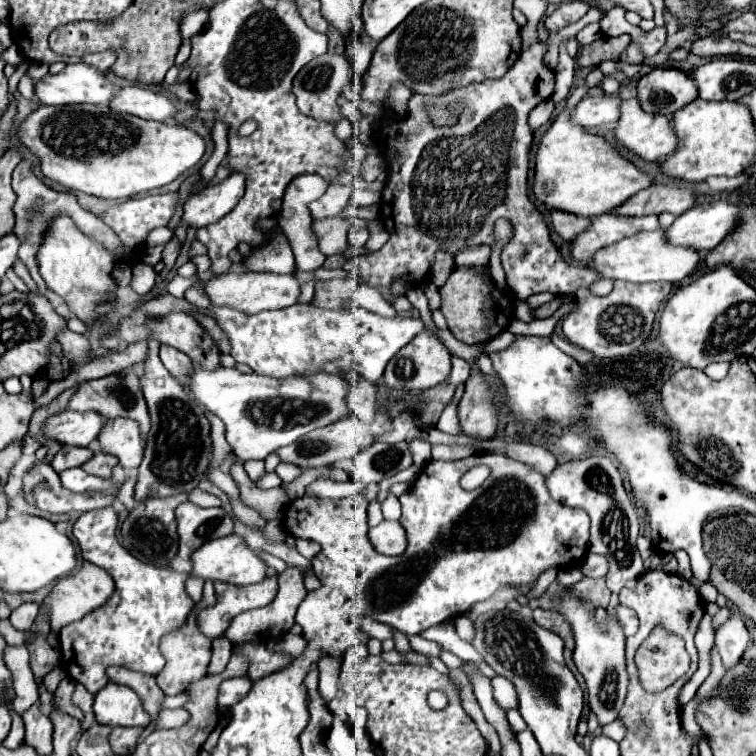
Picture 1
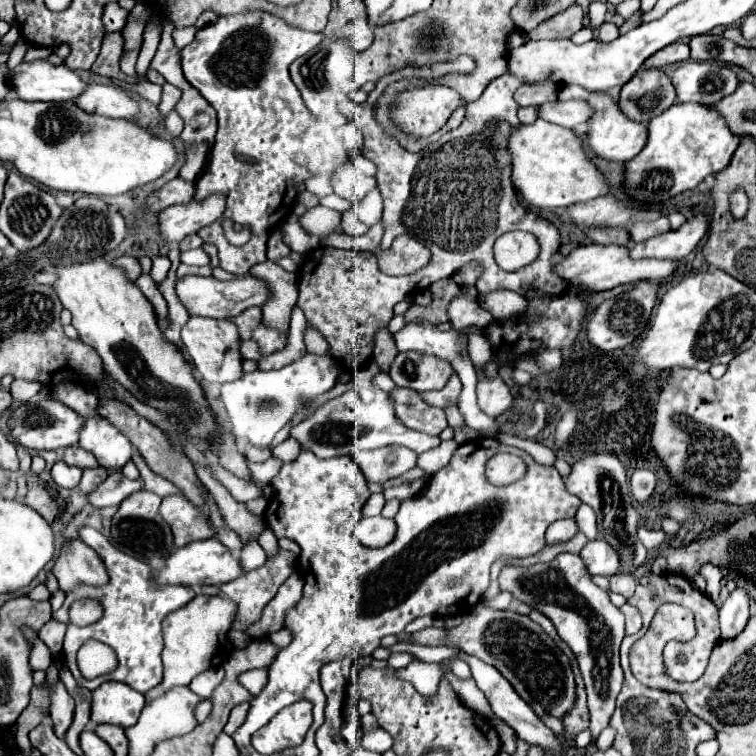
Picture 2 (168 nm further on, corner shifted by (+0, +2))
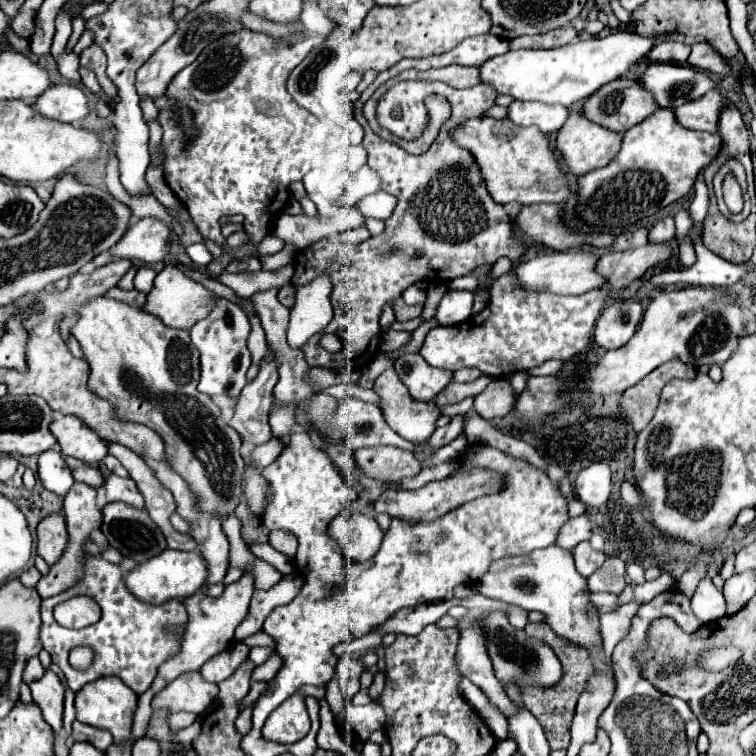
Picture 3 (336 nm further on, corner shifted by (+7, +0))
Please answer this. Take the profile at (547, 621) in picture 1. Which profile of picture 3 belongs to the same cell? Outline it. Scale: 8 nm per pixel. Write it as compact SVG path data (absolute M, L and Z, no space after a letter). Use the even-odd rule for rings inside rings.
M528 623L524 631L526 631L526 635L532 635L534 639L552 647L552 651L556 653L556 657L562 663L562 679L556 683L556 687L548 687L548 689L542 689L542 687L526 687L524 689L522 687L520 689L522 701L524 701L526 709L540 721L550 747L552 749L566 749L570 743L568 729L570 729L570 723L574 717L574 709L576 709L578 697L584 691L590 675L594 675L594 663L584 647L578 647L576 643L570 643L568 639L554 635L554 631L550 631L550 627L546 627L546 623Z

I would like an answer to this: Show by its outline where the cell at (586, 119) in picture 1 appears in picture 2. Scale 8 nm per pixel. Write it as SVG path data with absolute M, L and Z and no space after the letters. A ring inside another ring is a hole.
M553 101L553 103L543 103L539 107L539 117L551 123L557 123L561 127L567 129L575 129L581 123L589 121L589 113L593 113L593 109L589 109L589 105L585 105L585 101Z

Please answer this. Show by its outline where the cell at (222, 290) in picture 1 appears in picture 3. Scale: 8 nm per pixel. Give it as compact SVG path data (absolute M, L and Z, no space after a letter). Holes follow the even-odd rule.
M164 267L156 275L154 289L146 295L146 303L142 305L142 309L146 313L158 317L166 327L172 327L172 329L190 329L194 323L198 323L200 319L204 319L210 313L210 309L214 307L214 299L216 299L216 295L212 291L208 291L200 283L188 279L180 269L176 269L176 267Z

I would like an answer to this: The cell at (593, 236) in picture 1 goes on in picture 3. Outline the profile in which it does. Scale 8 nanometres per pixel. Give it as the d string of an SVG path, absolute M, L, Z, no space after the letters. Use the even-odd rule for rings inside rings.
M666 217L666 219L658 221L658 223L650 229L650 241L654 241L654 243L672 241L674 235L676 235L676 225L674 225L674 219L672 219L672 217Z

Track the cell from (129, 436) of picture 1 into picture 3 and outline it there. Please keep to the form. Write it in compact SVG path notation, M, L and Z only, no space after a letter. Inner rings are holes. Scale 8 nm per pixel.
M74 415L54 419L54 423L50 423L50 431L54 431L60 451L68 457L76 457L88 465L98 465L108 455L104 439L100 439Z

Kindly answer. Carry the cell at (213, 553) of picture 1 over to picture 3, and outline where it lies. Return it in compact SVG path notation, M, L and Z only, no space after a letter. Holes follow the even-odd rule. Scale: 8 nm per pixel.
M166 549L154 559L148 559L146 563L134 567L126 575L126 587L130 587L130 593L136 595L136 599L142 599L144 603L166 603L166 599L186 599L194 595L206 579L206 563L200 557L198 551L174 551Z

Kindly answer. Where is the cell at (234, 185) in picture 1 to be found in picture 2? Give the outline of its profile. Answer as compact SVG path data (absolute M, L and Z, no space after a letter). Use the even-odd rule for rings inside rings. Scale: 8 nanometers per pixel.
M209 195L203 201L191 199L181 205L171 205L159 213L161 233L167 243L175 245L185 235L197 233L201 227L217 221L225 213L225 195Z

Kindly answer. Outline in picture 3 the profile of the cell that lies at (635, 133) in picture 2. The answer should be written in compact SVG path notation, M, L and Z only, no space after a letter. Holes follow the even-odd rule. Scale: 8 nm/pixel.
M570 113L570 117L566 119L566 123L562 125L556 137L556 151L562 155L568 171L574 175L586 175L594 169L608 165L616 157L620 145L622 145L620 133L614 133L610 129L598 127L596 123L590 123L582 113Z

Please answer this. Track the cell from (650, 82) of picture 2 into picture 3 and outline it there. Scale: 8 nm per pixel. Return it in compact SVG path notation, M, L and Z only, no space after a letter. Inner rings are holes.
M614 79L612 83L602 85L598 91L594 91L594 95L590 95L586 99L584 117L590 119L592 123L598 123L598 125L610 129L610 131L624 133L630 127L644 121L654 109L656 109L654 97L638 81L634 81L634 79Z

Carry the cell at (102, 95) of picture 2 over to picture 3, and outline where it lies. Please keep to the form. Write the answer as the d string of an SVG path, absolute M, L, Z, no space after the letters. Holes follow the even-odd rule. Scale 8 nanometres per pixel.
M52 85L32 103L32 107L42 117L78 125L90 111L90 101L88 95L76 85Z

